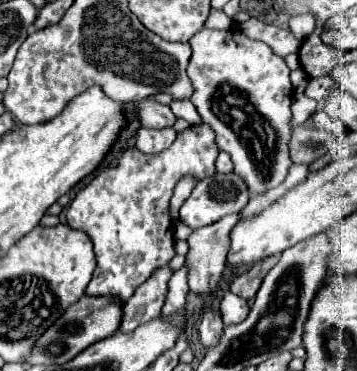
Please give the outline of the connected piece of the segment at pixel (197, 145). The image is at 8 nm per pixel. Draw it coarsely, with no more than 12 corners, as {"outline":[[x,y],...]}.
{"outline":[[206,124],[126,150],[72,200],[96,252],[88,296],[120,302],[174,258],[170,198],[216,174]]}

